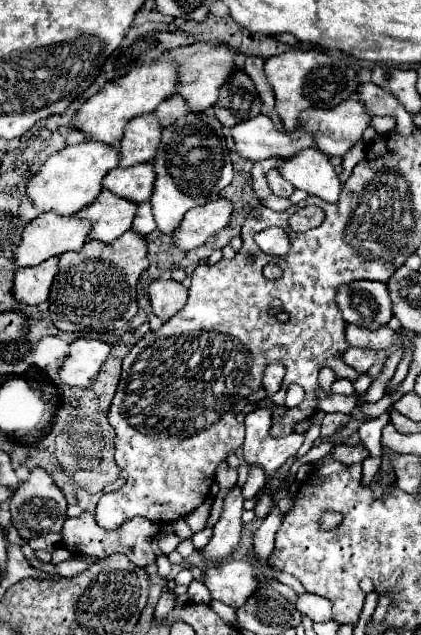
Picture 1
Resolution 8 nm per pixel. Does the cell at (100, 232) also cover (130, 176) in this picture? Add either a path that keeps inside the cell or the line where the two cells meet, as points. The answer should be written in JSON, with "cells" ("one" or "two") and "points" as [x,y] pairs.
{"cells":"two","points":[[102,189],[112,191],[115,195],[123,197],[123,199],[131,200],[133,203],[138,204]]}

